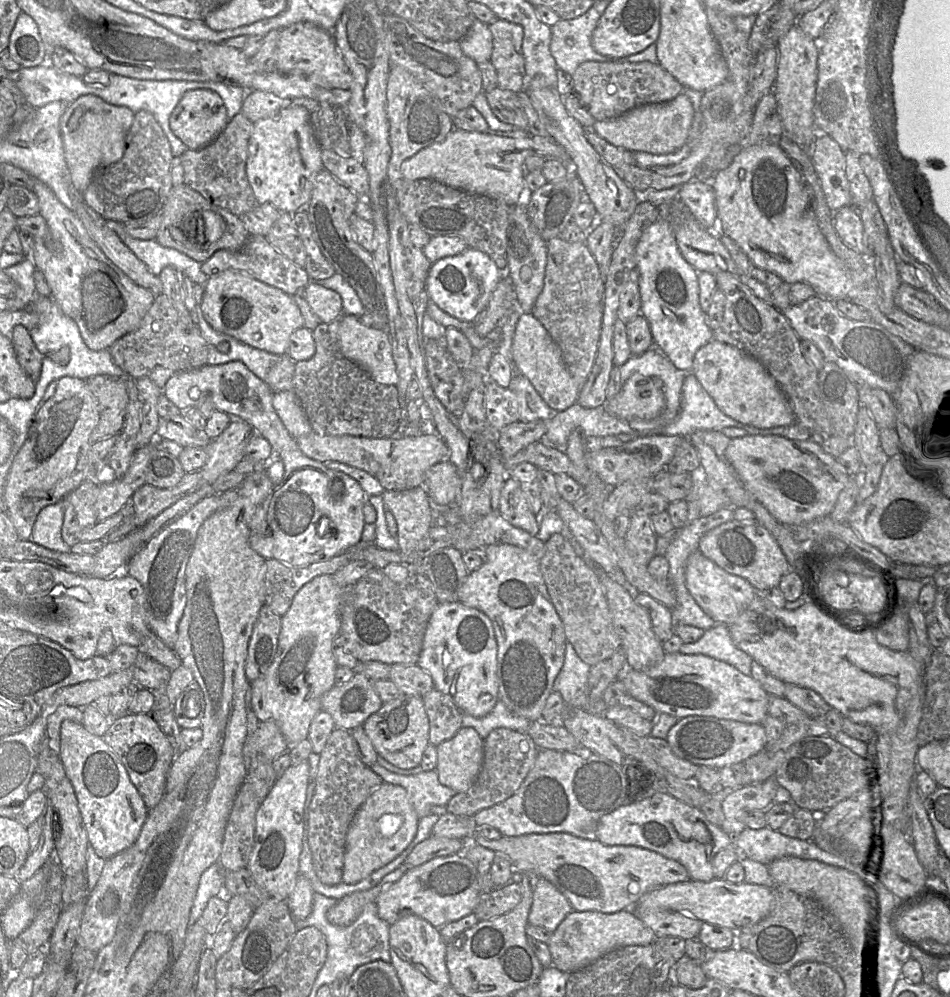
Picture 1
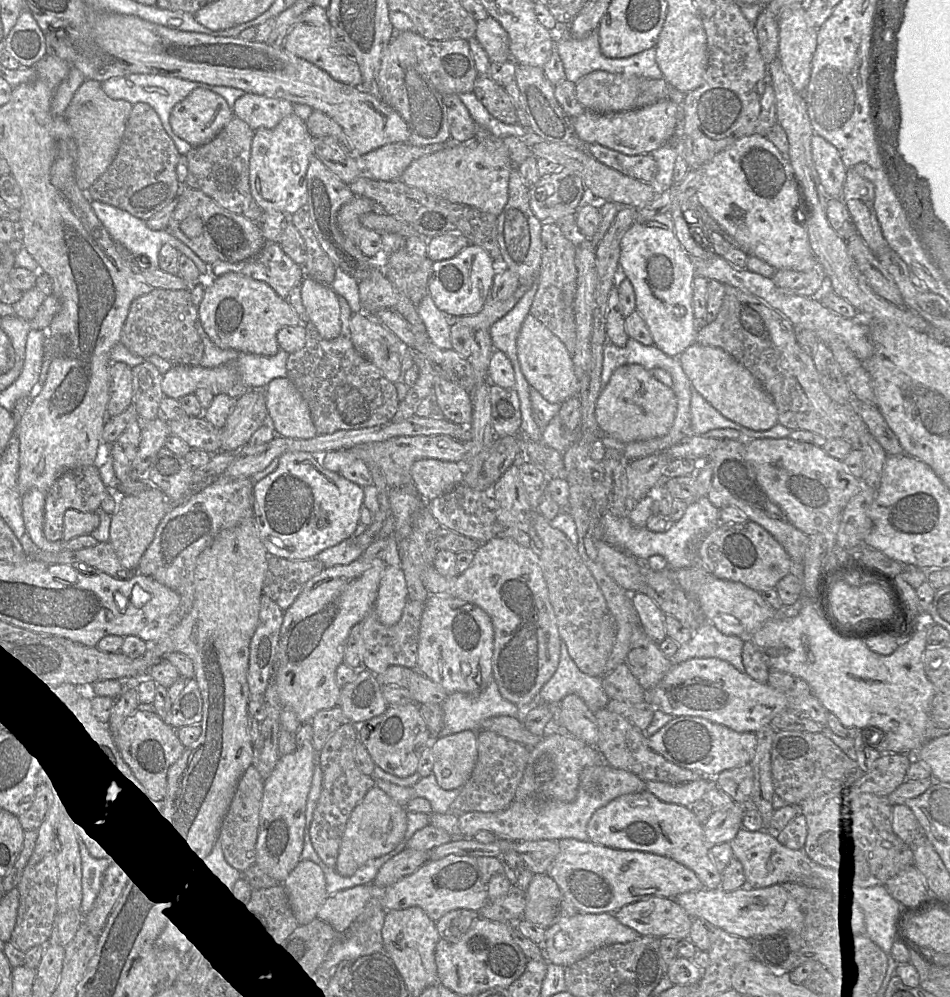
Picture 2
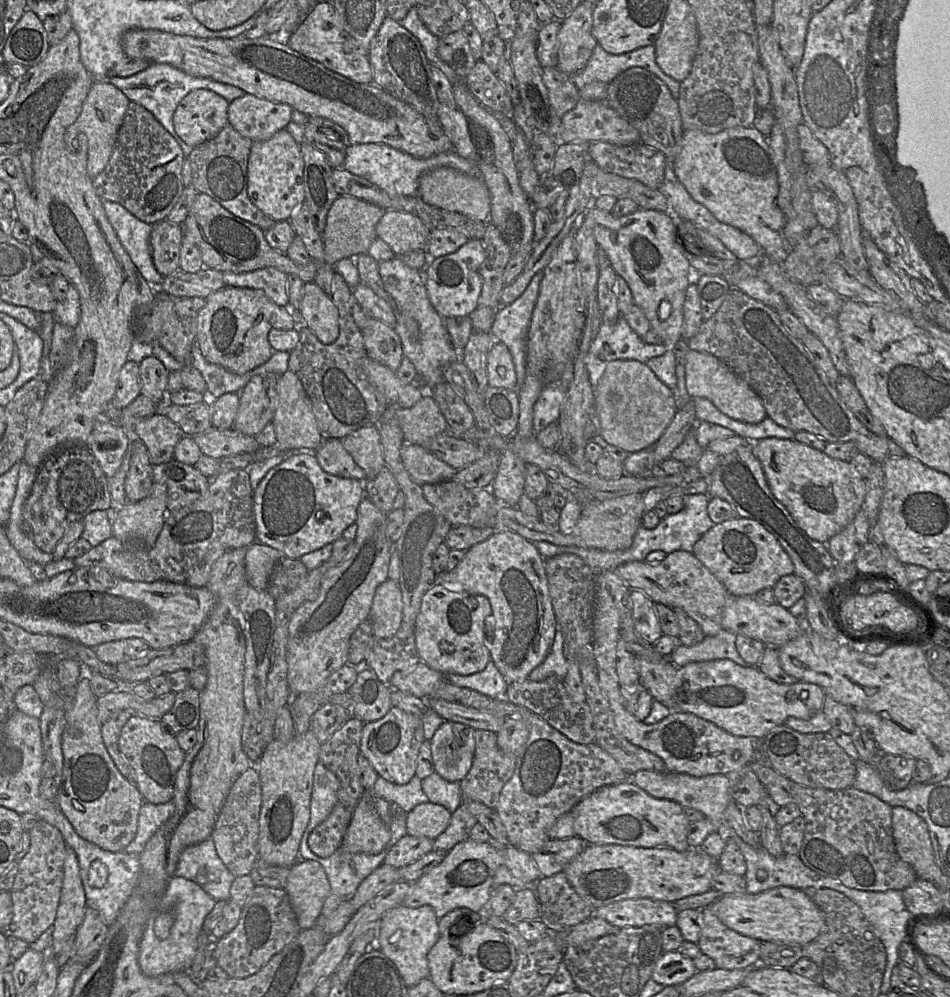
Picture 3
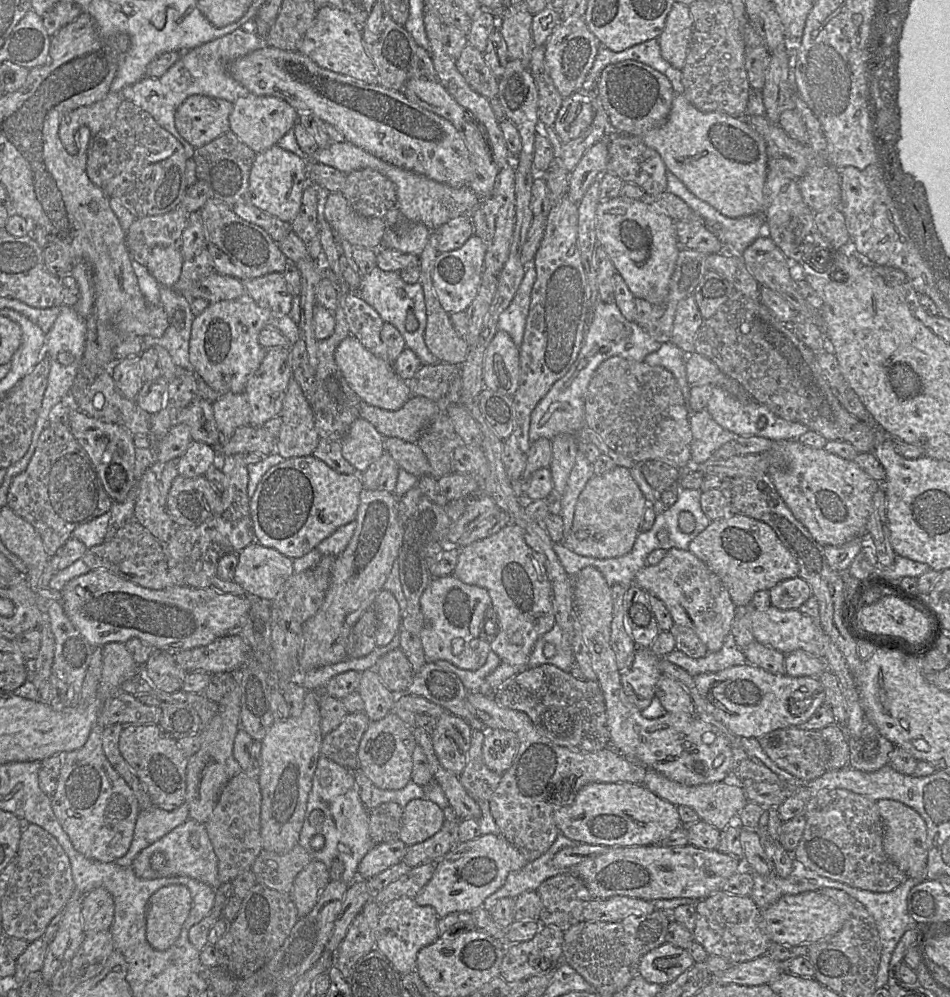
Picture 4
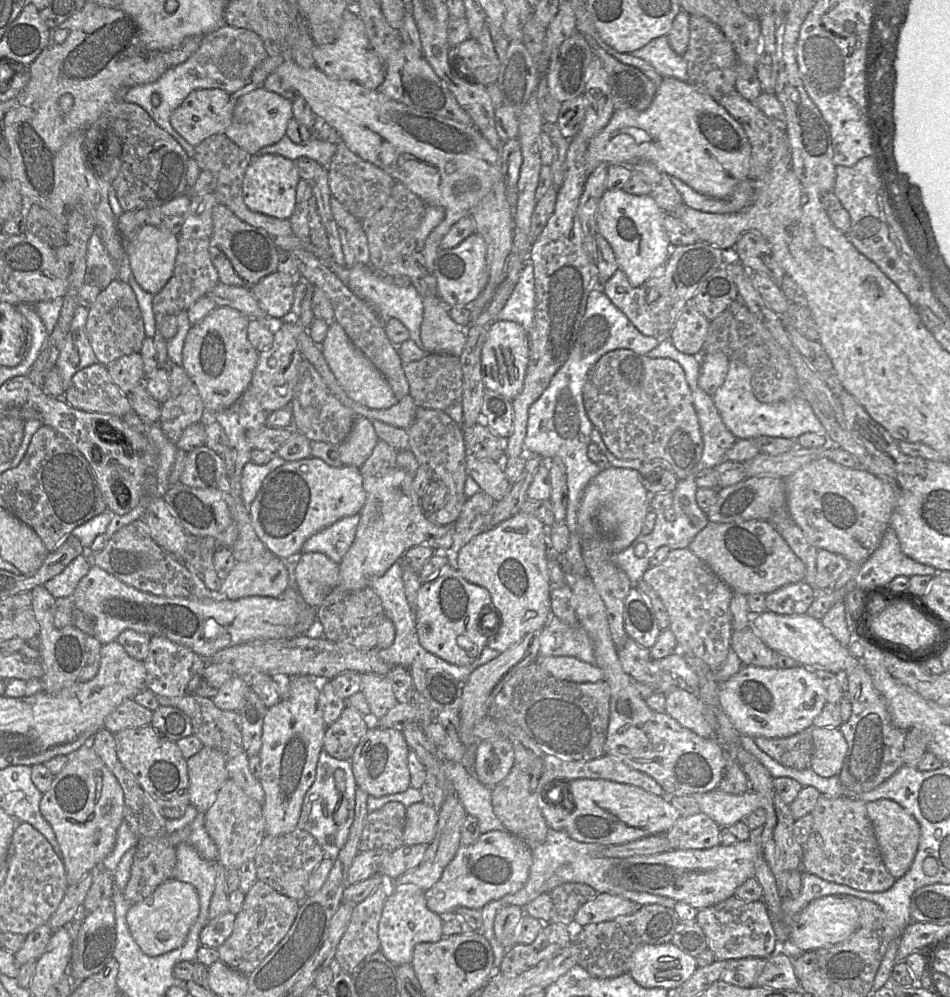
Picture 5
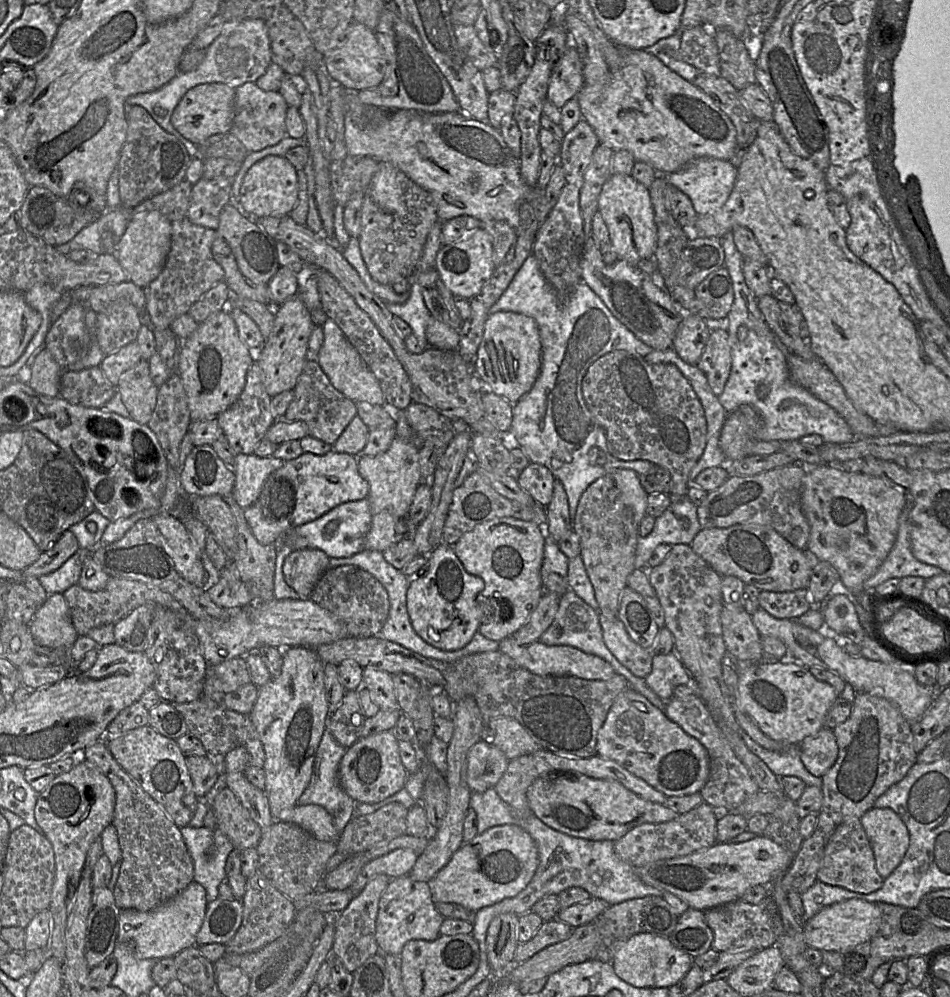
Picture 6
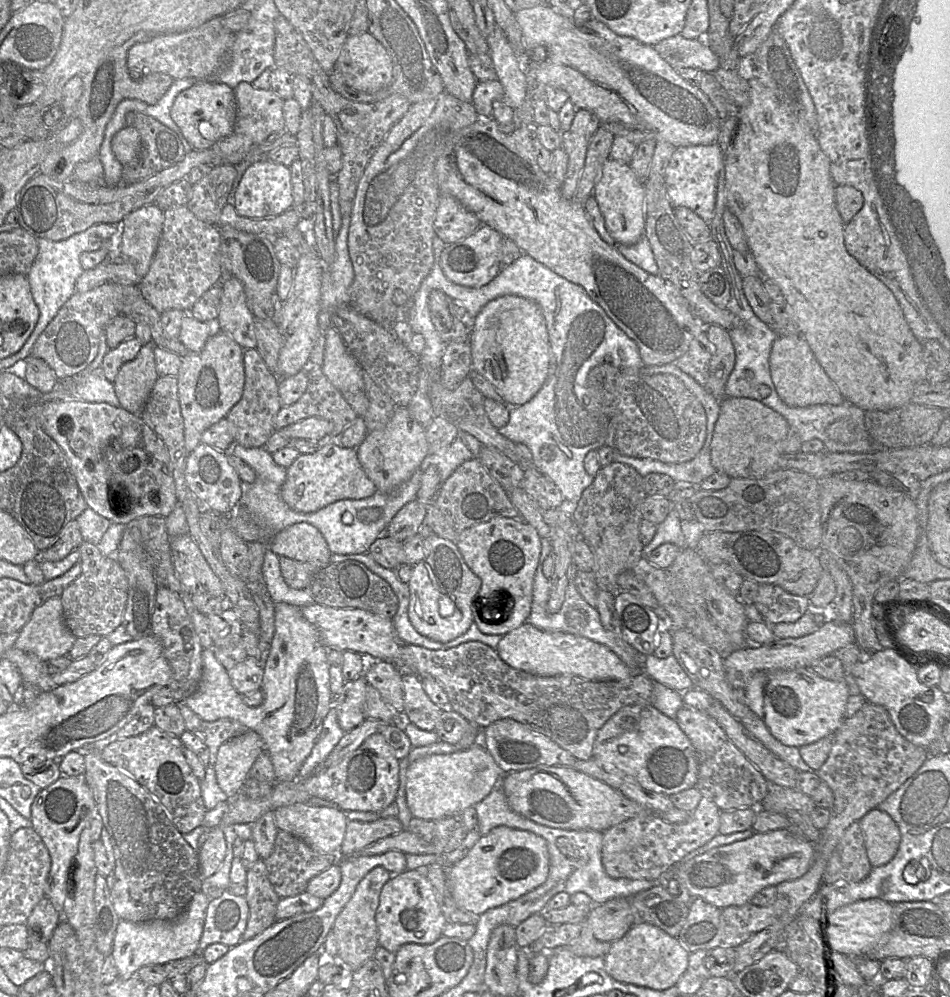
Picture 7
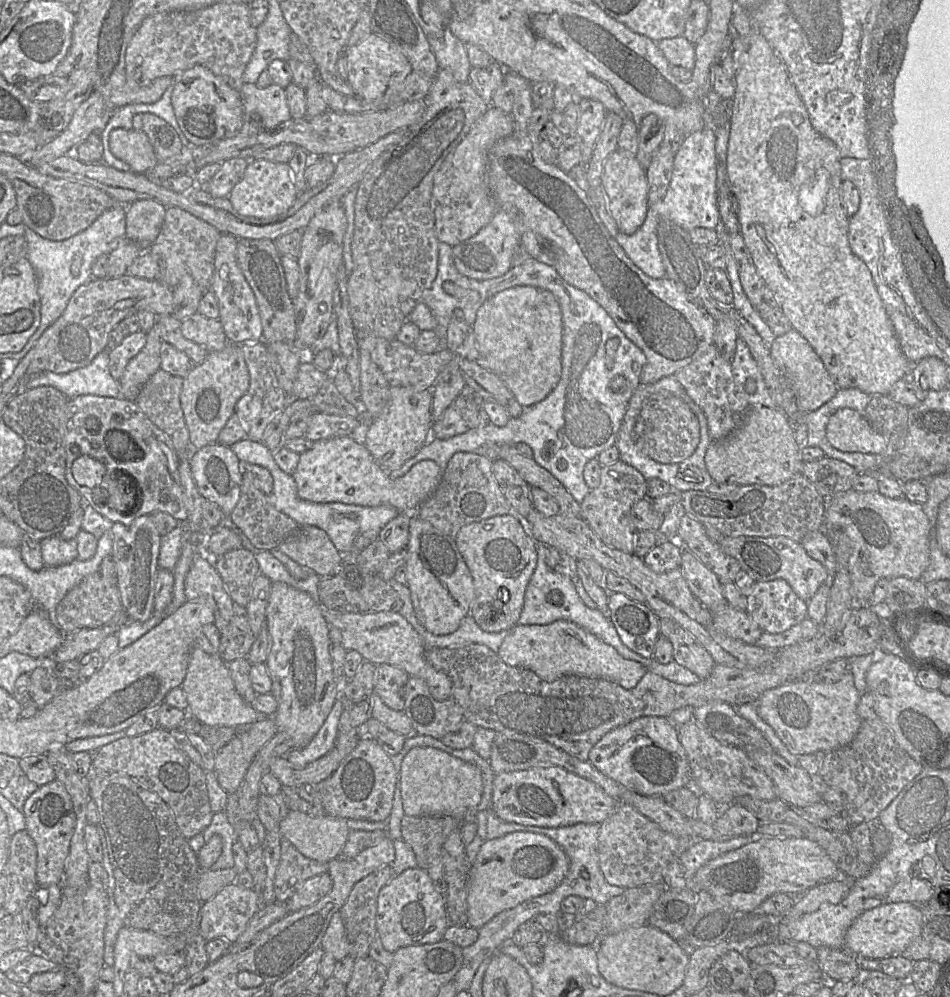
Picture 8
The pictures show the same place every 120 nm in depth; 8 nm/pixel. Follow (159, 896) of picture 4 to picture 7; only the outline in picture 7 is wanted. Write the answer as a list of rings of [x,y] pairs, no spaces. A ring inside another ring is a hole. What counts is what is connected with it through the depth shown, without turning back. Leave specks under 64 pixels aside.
[[[197,892],[188,906],[176,918],[171,920],[152,920],[148,922],[131,922],[119,920],[112,945],[112,962],[118,970],[118,977],[129,979],[137,976],[137,971],[149,964],[164,965],[172,960],[195,955],[199,952],[198,945],[203,932],[207,905],[211,899],[203,892]]]

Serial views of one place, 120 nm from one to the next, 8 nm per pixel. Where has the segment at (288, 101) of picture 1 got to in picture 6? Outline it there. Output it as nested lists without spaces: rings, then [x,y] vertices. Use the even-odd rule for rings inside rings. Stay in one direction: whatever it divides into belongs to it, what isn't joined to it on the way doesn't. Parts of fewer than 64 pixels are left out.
[[[246,82],[235,90],[235,115],[229,132],[243,144],[248,153],[274,146],[286,137],[287,108],[287,103],[278,92],[263,91],[254,82]]]

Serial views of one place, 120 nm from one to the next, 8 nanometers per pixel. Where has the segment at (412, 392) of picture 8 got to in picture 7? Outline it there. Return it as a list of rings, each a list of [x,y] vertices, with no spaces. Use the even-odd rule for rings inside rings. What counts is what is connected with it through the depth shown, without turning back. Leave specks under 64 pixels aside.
[[[397,406],[388,424],[368,432],[356,448],[358,460],[377,491],[391,493],[407,481],[429,454],[425,428],[413,419],[406,406]]]

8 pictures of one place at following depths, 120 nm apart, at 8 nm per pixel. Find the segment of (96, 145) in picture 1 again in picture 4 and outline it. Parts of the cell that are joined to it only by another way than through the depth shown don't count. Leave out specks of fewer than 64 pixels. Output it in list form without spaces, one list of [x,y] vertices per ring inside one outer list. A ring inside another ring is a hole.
[[[110,91],[103,99],[67,113],[59,126],[59,138],[66,151],[70,155],[78,153],[75,134],[80,127],[88,127],[91,137],[107,129],[113,122],[116,111],[123,100],[121,92]]]

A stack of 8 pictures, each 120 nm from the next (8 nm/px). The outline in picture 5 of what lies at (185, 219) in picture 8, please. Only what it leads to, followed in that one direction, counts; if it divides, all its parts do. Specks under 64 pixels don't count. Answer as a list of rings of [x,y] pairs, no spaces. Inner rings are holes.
[[[180,234],[178,238],[178,252],[171,278],[166,285],[153,295],[153,313],[155,317],[156,334],[153,338],[157,351],[159,366],[163,367],[168,359],[167,341],[161,335],[161,325],[167,315],[177,315],[187,311],[197,300],[204,297],[217,283],[219,276],[209,253],[209,239],[187,239]]]

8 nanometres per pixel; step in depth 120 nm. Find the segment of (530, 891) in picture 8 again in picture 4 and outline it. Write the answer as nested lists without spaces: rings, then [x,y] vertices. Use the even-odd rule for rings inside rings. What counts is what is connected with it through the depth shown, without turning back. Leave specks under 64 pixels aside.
[[[488,834],[458,843],[436,862],[432,878],[414,900],[421,906],[433,907],[440,919],[453,912],[472,912],[503,886],[510,872],[521,870],[527,863],[524,856],[501,835]]]

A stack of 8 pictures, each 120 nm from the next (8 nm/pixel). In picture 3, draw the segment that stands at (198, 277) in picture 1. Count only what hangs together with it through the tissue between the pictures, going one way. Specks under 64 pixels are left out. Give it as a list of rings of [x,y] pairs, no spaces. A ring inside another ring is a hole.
[[[102,201],[106,216],[132,262],[154,290],[161,290],[163,276],[155,268],[150,246],[153,225],[139,220],[116,202]]]

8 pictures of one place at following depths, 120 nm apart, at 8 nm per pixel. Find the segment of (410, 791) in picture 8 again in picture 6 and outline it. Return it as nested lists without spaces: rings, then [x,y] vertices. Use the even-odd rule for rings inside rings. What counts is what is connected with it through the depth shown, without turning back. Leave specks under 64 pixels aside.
[[[477,742],[467,754],[467,784],[472,793],[494,788],[510,760],[496,747]]]

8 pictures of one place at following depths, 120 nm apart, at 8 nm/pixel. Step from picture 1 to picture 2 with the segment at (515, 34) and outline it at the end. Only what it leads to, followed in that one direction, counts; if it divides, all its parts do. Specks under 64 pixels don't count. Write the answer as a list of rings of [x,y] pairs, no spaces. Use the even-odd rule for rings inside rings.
[[[493,17],[477,21],[475,37],[485,49],[491,62],[506,62],[510,58],[509,36]]]

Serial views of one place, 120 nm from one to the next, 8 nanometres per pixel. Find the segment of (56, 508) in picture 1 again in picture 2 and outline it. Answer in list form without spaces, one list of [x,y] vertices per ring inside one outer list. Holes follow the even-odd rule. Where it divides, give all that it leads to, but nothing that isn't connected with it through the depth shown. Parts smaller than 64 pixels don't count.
[[[32,488],[22,495],[22,517],[32,542],[45,552],[58,553],[65,550],[63,541],[51,542],[43,534],[44,506],[46,492]]]

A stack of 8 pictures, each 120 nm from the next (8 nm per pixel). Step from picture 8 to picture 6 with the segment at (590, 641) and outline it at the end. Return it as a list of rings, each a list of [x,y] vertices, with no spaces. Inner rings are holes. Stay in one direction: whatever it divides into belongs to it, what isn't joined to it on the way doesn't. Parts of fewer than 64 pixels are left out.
[[[510,636],[499,642],[498,651],[506,654],[519,666],[538,676],[574,676],[584,680],[607,681],[616,675],[612,665],[604,659],[584,653],[571,646],[547,646],[540,641],[529,645],[519,645],[513,636]]]

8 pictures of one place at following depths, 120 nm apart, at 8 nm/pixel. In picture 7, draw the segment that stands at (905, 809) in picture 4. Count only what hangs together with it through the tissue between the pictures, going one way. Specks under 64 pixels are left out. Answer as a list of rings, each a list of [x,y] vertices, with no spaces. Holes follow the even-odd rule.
[[[873,809],[859,821],[859,826],[871,866],[879,867],[890,862],[901,841],[900,830],[894,820],[887,813]]]

